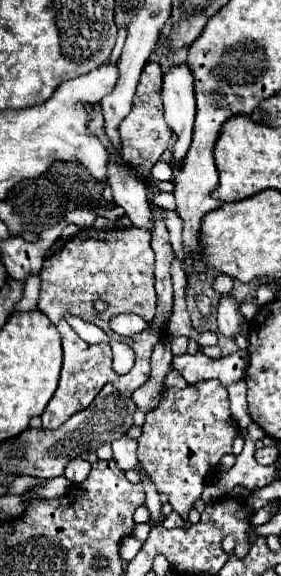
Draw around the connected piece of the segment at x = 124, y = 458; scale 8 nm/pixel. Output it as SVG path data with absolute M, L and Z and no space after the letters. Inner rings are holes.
M122 435L120 439L112 441L112 451L114 451L114 461L122 469L132 469L138 467L138 457L136 457L136 439L130 439Z

